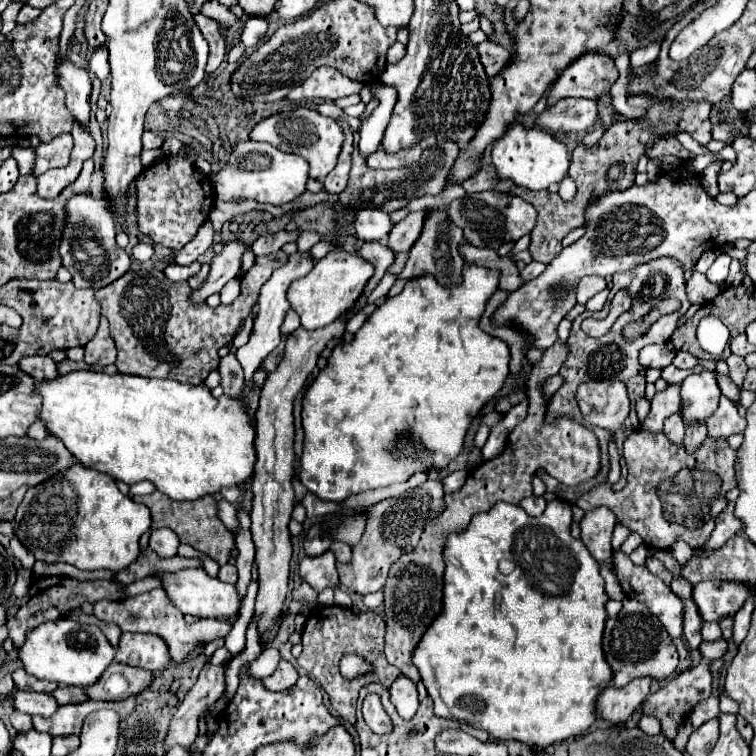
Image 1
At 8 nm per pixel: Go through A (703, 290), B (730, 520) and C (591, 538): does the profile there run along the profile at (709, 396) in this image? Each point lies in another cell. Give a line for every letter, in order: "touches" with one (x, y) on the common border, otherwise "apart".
A: apart
B: apart
C: apart

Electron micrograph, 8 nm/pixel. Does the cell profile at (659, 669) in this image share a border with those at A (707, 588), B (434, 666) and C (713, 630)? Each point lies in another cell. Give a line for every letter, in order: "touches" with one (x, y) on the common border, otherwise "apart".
A: apart
B: touches (603, 652)
C: apart

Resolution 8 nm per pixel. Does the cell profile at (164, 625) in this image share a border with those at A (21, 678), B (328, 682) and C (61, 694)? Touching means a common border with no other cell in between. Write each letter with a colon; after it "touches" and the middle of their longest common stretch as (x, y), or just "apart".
A: apart
B: apart
C: apart

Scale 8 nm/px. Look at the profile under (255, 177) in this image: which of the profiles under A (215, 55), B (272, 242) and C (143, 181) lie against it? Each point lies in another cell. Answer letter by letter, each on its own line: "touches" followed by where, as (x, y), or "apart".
A: apart
B: apart
C: touches (212, 187)

